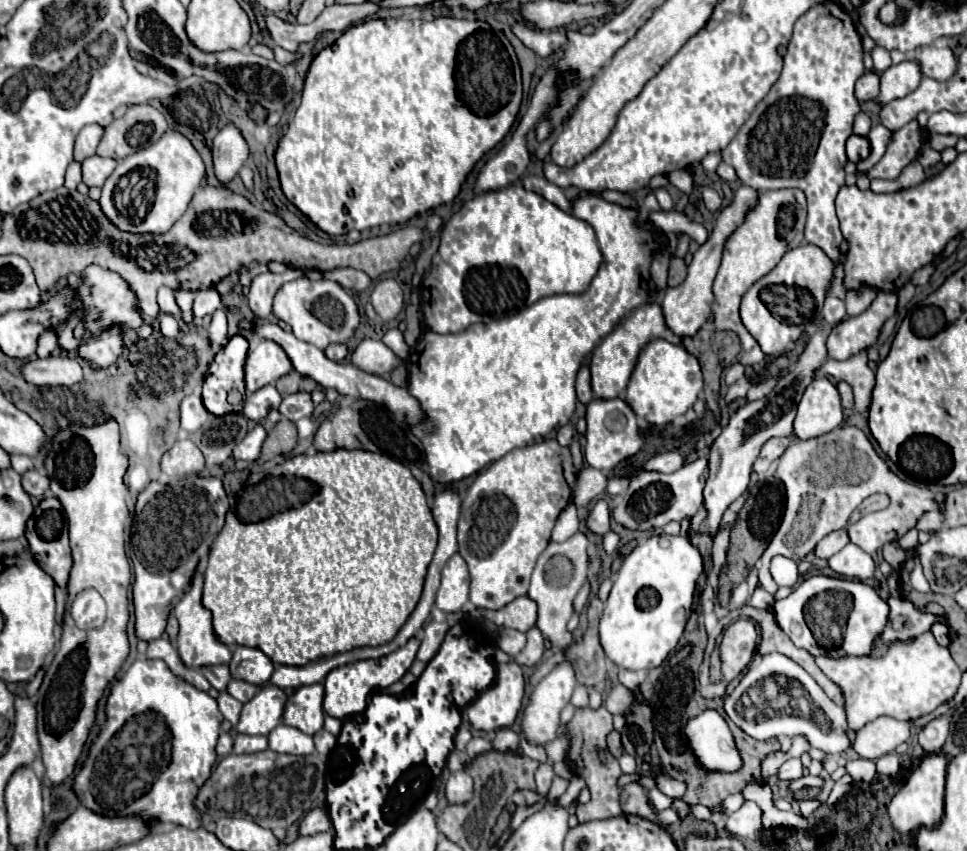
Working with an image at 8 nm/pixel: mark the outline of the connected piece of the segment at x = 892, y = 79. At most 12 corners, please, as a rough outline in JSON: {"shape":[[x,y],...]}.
{"shape":[[916,61],[890,65],[880,75],[878,103],[912,93],[920,83]]}

